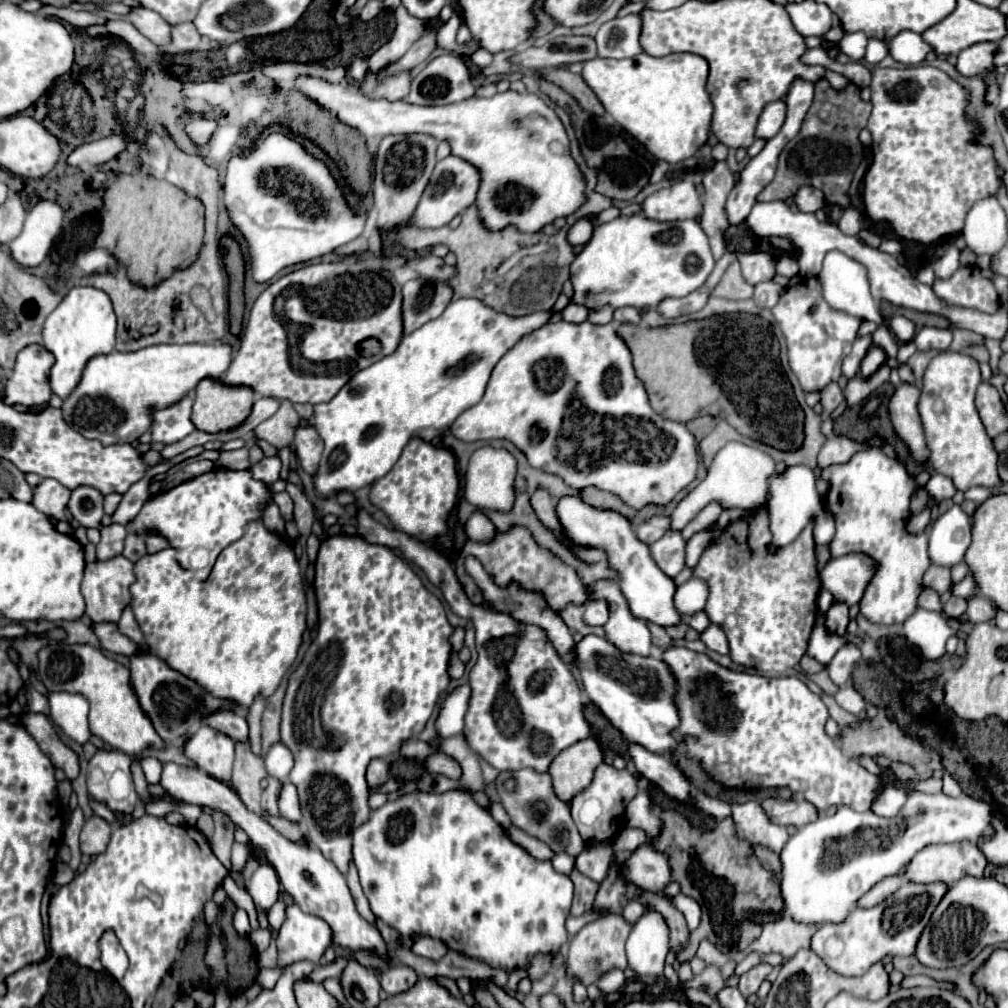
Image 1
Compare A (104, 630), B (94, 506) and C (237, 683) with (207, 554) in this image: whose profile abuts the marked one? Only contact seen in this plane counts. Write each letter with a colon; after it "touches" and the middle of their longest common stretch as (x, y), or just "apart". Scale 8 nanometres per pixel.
A: apart
B: apart
C: touches (232, 542)

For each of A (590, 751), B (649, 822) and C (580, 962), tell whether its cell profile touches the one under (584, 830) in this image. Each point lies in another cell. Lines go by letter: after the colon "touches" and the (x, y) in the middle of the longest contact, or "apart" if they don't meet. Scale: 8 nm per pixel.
A: touches (588, 785)
B: touches (627, 806)
C: apart

